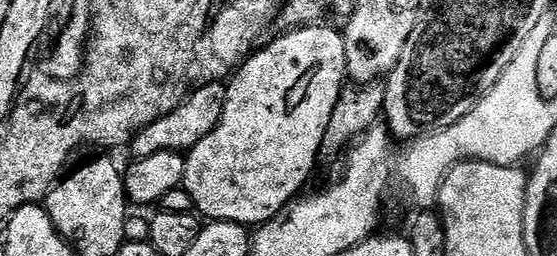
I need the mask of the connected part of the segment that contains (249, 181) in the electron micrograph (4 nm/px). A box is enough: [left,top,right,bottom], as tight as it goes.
[183,23,347,226]

